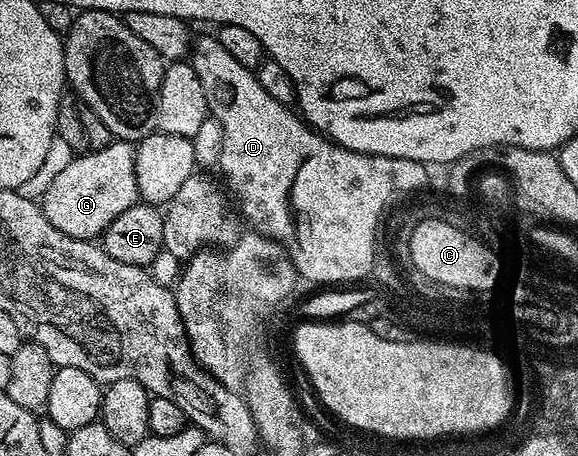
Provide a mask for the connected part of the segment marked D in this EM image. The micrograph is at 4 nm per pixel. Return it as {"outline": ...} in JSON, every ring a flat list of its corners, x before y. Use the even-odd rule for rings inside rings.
{"outline":[[216,34,201,35,198,39,196,36,192,40,191,62,199,77,199,85,203,85,211,115,222,123,223,141,219,170,221,169,221,175,225,178,224,186,228,194,235,203,237,198,236,206,252,230,265,235,268,240,289,245,289,211,285,211,285,187,289,187,289,179,293,179,293,159,309,155,309,133,314,128,310,127,292,106,273,100,263,90,263,85,259,85,256,74,250,68,239,65,239,61,235,61,235,57,231,57,231,53,227,53,227,49,219,45]]}

